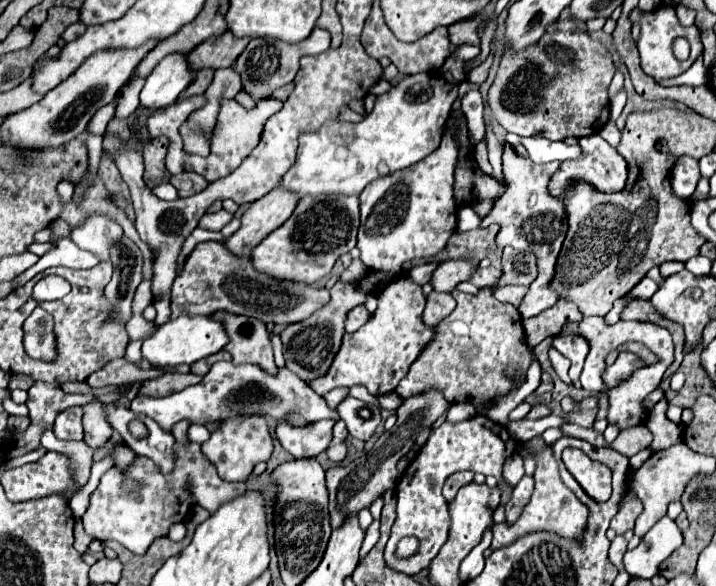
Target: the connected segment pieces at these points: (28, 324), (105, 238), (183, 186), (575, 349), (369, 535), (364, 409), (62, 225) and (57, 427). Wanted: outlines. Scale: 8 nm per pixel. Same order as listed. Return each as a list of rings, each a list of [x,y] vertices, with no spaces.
[[[36,308],[24,322],[24,350],[30,358],[44,362],[52,362],[58,356],[54,322],[42,308]]]
[[[92,214],[88,216],[80,228],[76,228],[70,234],[70,240],[90,252],[96,252],[100,256],[100,260],[110,260],[108,248],[112,246],[112,242],[116,242],[122,236],[122,226],[118,222],[114,222],[108,216],[102,214]]]
[[[184,172],[184,174],[172,176],[170,182],[174,182],[174,188],[178,190],[178,198],[186,198],[186,196],[198,194],[198,192],[202,192],[208,186],[208,182],[196,172]]]
[[[560,334],[560,336],[554,336],[552,346],[570,360],[568,374],[570,374],[572,382],[576,382],[580,378],[584,360],[588,356],[588,340],[582,336],[576,336],[576,334]]]
[[[374,520],[374,522],[368,526],[368,530],[366,530],[366,540],[364,540],[364,544],[362,544],[360,554],[366,556],[366,554],[374,548],[374,544],[378,542],[378,538],[380,538],[380,520]]]
[[[344,398],[338,406],[336,412],[340,414],[340,418],[346,422],[346,428],[350,432],[350,436],[358,438],[358,440],[368,440],[376,426],[382,422],[380,420],[380,410],[376,406],[364,404],[356,398]]]
[[[58,220],[52,228],[52,236],[50,236],[50,244],[56,244],[60,238],[68,238],[68,232],[72,232],[72,226],[66,224],[64,220]]]
[[[74,406],[58,414],[54,424],[54,434],[60,440],[82,440],[82,408]]]

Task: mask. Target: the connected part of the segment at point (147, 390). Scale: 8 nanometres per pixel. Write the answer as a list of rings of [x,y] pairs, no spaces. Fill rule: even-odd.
[[[162,374],[154,380],[144,382],[140,388],[140,394],[146,396],[170,396],[174,392],[180,392],[192,384],[198,384],[202,378],[196,374]]]

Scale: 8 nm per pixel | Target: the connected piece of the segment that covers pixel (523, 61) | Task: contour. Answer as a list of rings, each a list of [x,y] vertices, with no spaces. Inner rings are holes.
[[[560,18],[556,24],[548,26],[548,32],[540,42],[524,52],[512,52],[506,48],[500,60],[498,74],[488,92],[488,104],[492,116],[504,126],[506,132],[518,136],[542,134],[548,140],[566,140],[570,136],[582,138],[596,134],[608,122],[608,86],[614,76],[614,62],[606,46],[592,40],[588,32],[580,30],[572,18]]]

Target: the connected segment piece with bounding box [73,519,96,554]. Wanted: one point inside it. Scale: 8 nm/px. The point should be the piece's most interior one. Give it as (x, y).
(82, 539)

